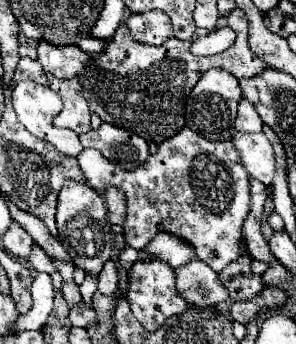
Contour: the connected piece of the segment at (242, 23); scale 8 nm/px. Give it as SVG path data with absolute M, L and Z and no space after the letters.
M234 8L228 16L220 16L216 28L222 26L228 26L236 32L236 42L216 56L202 58L190 52L192 40L182 42L178 38L170 38L162 46L140 44L132 40L128 26L122 22L114 38L104 46L100 54L92 54L84 74L78 76L90 110L98 114L102 122L142 134L148 142L160 144L162 140L172 138L184 128L184 106L178 104L186 102L190 90L200 80L200 74L208 72L210 68L222 68L240 80L252 78L266 68L248 48L248 20L240 8Z

